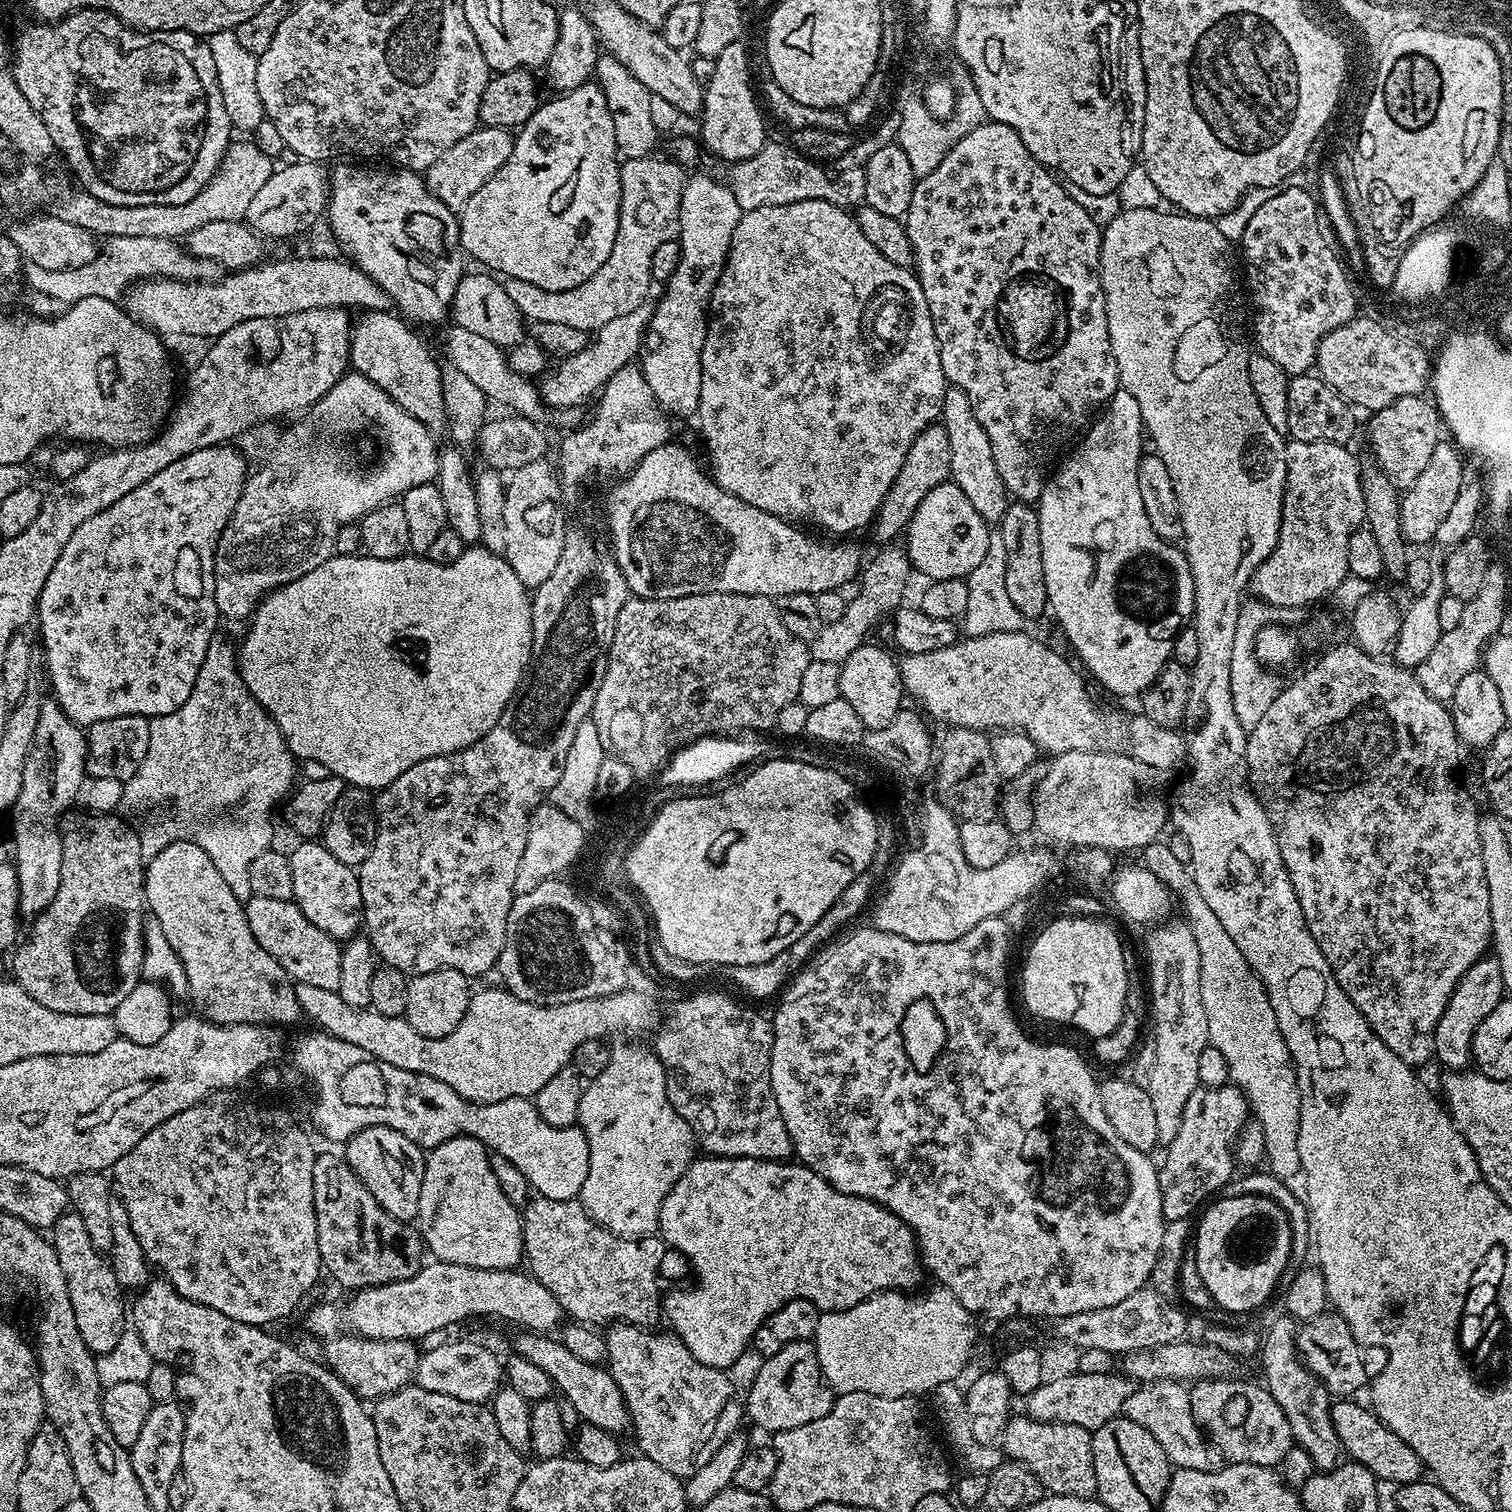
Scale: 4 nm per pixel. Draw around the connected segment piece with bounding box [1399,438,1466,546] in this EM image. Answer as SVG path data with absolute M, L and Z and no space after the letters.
M1442 438L1434 446L1434 454L1430 454L1430 462L1426 462L1422 474L1418 474L1414 483L1407 485L1406 491L1399 497L1401 530L1409 545L1435 541L1438 526L1442 526L1442 518L1450 514L1454 498L1458 498L1461 488L1466 484L1462 457L1464 456L1455 443Z

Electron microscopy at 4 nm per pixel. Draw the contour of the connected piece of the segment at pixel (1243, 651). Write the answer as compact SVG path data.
M1248 598L1240 605L1238 626L1234 634L1234 658L1230 662L1230 694L1234 700L1234 714L1238 714L1238 722L1246 730L1258 726L1262 714L1270 708L1270 702L1280 693L1282 680L1275 676L1275 671L1261 664L1256 656L1256 639L1265 626L1273 623L1274 609L1259 598Z

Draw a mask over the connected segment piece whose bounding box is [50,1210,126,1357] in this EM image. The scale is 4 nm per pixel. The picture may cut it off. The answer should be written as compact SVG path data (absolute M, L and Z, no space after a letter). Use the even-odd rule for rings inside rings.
M71 1210L63 1212L52 1224L50 1243L58 1254L62 1274L66 1274L66 1290L70 1294L70 1306L74 1306L78 1334L82 1334L82 1342L86 1342L88 1349L97 1357L105 1355L118 1344L120 1333L126 1328L125 1293L114 1276L109 1257L90 1242L90 1234L86 1234L82 1218Z

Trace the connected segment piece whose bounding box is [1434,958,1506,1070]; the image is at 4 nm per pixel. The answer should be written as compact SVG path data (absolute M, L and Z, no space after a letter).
M1495 958L1480 960L1458 982L1442 1018L1438 1018L1438 1026L1434 1030L1435 1059L1441 1060L1448 1070L1464 1070L1472 1064L1472 1043L1478 1026L1498 1002L1505 999L1506 993L1502 982L1502 970Z

